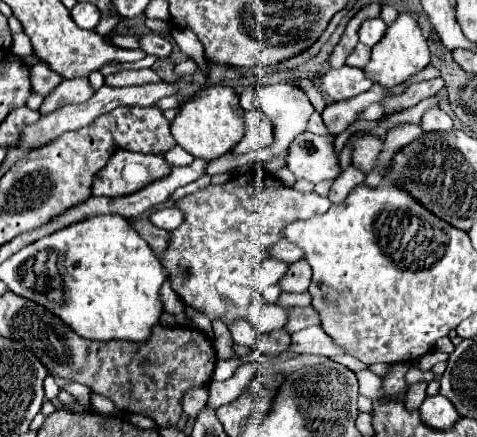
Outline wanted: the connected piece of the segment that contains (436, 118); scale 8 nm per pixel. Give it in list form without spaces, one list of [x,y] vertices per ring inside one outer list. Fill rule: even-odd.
[[[440,108],[428,110],[422,116],[422,122],[420,122],[420,126],[422,126],[424,132],[446,132],[446,130],[454,130],[452,124],[454,124],[454,120],[444,110],[440,110]]]

